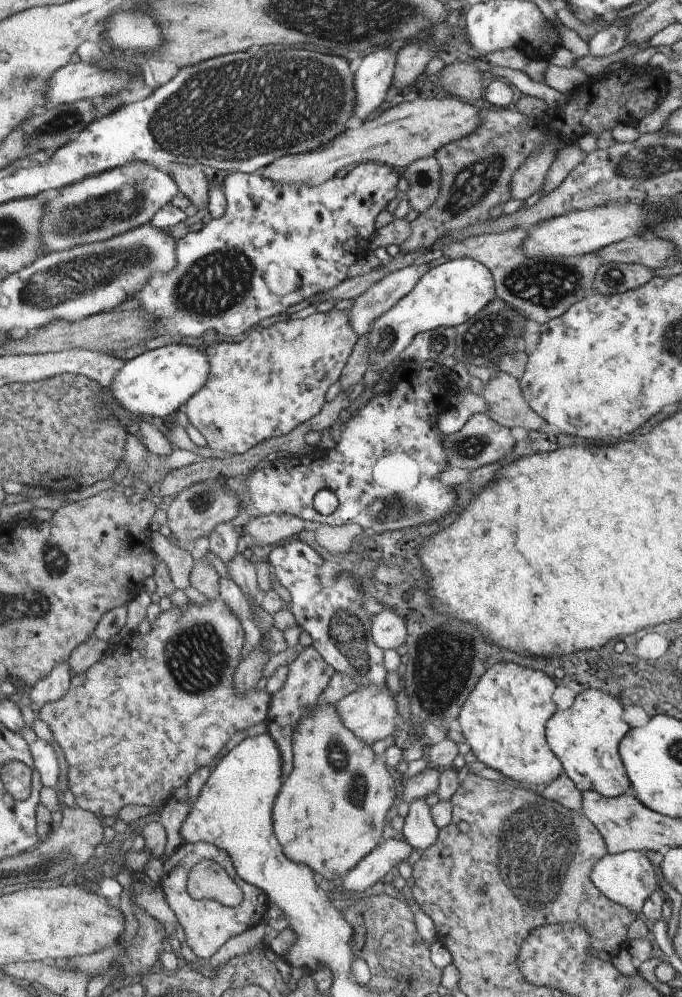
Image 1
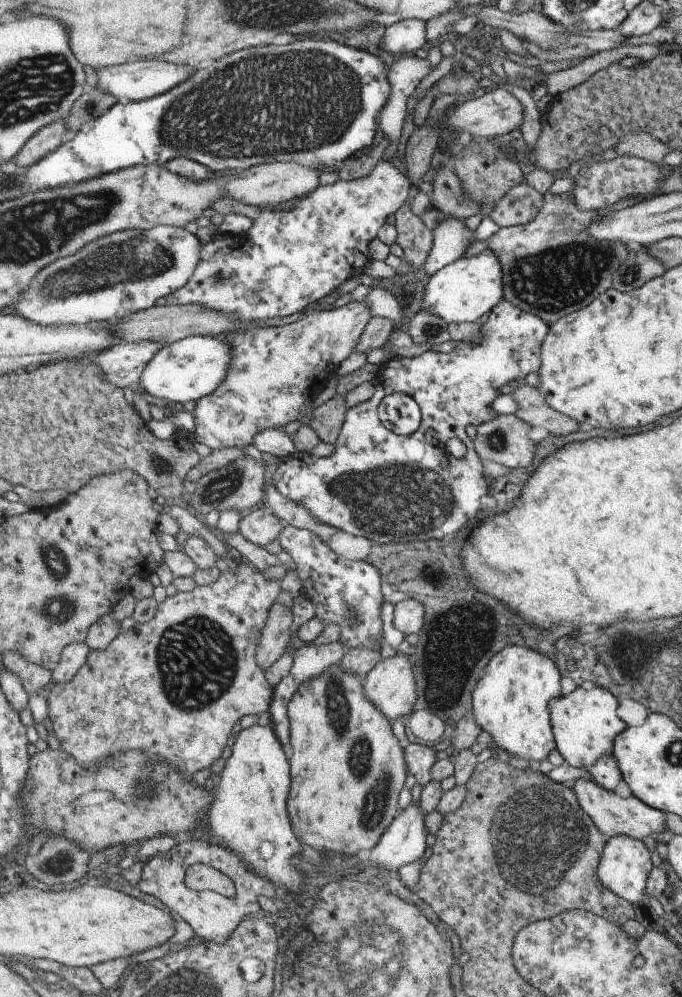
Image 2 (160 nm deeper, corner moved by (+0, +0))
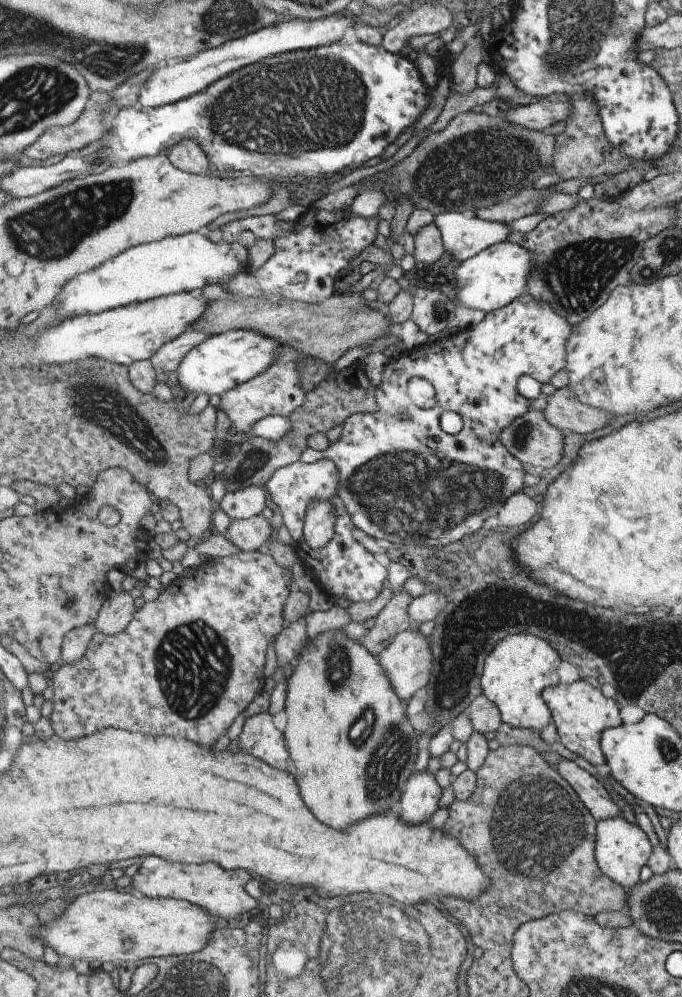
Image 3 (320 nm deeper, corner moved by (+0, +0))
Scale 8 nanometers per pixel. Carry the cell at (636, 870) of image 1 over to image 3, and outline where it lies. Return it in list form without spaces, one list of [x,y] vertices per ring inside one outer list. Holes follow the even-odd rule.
[[[621,815],[596,821],[595,859],[613,882],[619,883],[625,891],[639,881],[639,870],[645,865],[652,847],[647,835],[635,823],[629,823]]]

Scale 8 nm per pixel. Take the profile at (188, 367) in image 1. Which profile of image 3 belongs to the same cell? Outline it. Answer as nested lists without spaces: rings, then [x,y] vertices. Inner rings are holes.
[[[239,329],[217,334],[197,345],[180,363],[180,367],[175,370],[179,386],[185,392],[222,395],[235,389],[236,386],[252,381],[260,374],[267,373],[276,364],[284,346],[285,344],[277,337],[253,329]]]

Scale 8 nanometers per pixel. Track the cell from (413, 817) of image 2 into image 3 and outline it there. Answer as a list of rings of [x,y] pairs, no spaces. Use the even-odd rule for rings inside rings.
[[[426,768],[420,772],[414,771],[407,781],[402,801],[399,808],[399,816],[409,824],[419,824],[429,821],[435,814],[441,802],[443,788],[437,782],[437,776]]]

